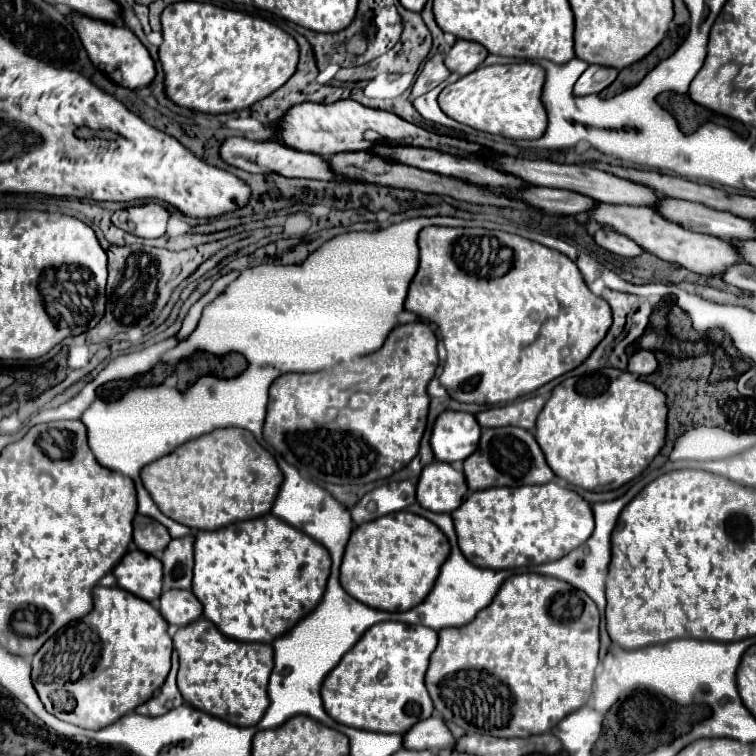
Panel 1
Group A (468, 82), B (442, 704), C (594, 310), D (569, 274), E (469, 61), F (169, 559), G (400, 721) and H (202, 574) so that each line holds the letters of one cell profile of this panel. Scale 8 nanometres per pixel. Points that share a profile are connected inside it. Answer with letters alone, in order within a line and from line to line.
A
B
C D
E
F
G
H

